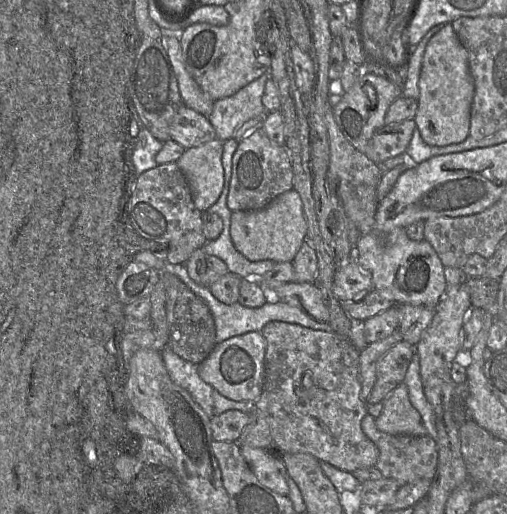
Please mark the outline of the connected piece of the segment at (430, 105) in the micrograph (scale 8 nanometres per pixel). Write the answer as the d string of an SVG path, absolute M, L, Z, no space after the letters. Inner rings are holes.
M446 23L432 36L426 46L419 90L418 109L414 120L424 142L431 146L447 146L463 142L469 136L475 87L469 70L468 53L451 23Z

